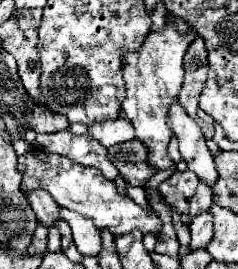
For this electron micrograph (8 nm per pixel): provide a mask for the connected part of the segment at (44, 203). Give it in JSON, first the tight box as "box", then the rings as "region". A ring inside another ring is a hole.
{"box":[28,190,60,228],"region":[[[34,190],[28,196],[28,202],[30,206],[34,208],[34,214],[36,214],[36,220],[38,224],[50,228],[56,224],[56,220],[60,220],[60,212],[58,212],[58,206],[56,202],[52,200],[52,196],[46,192],[46,190]]]}

